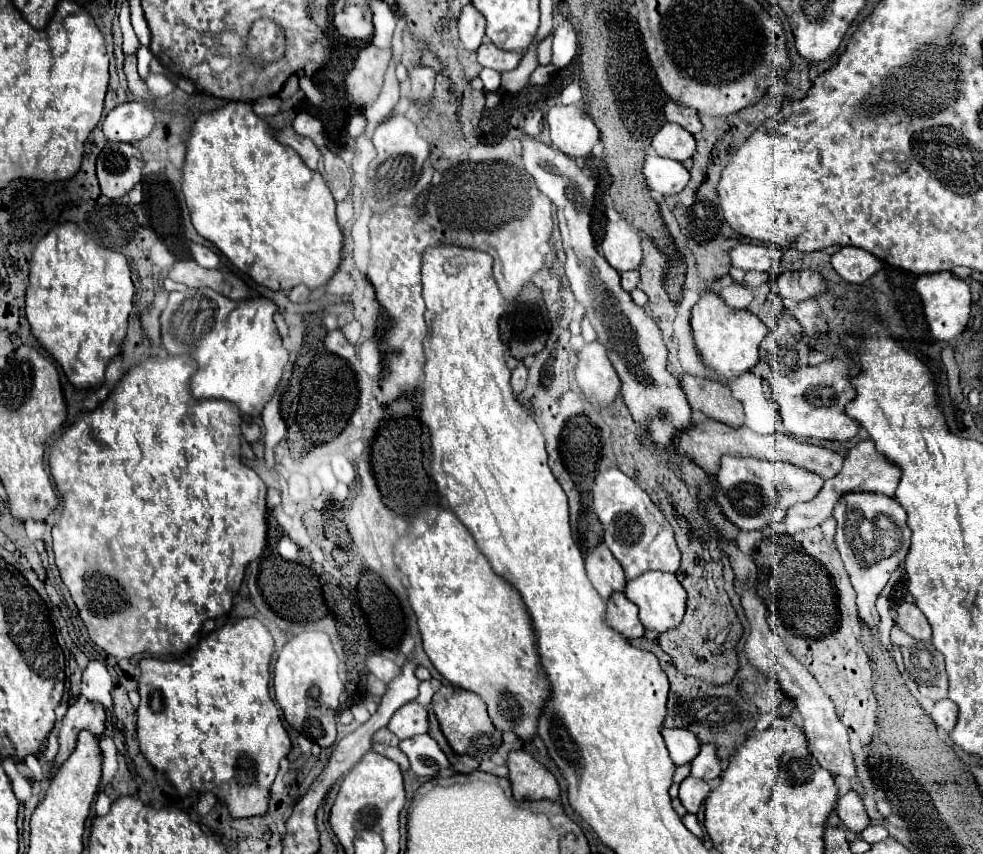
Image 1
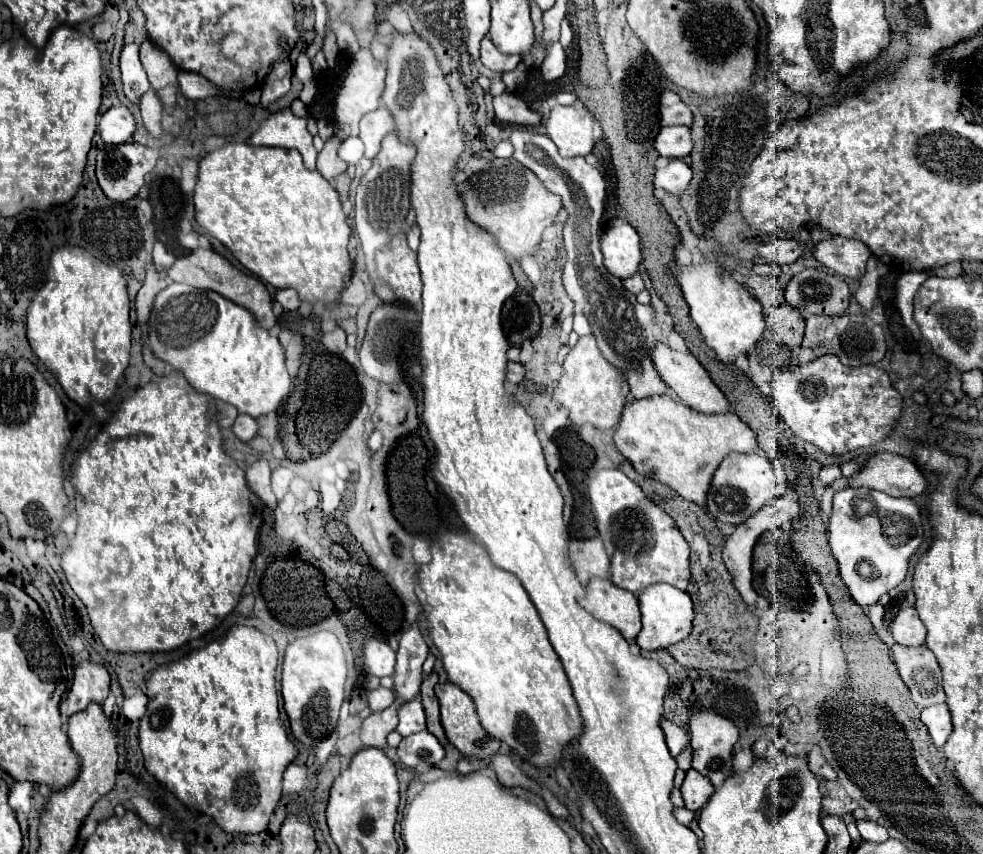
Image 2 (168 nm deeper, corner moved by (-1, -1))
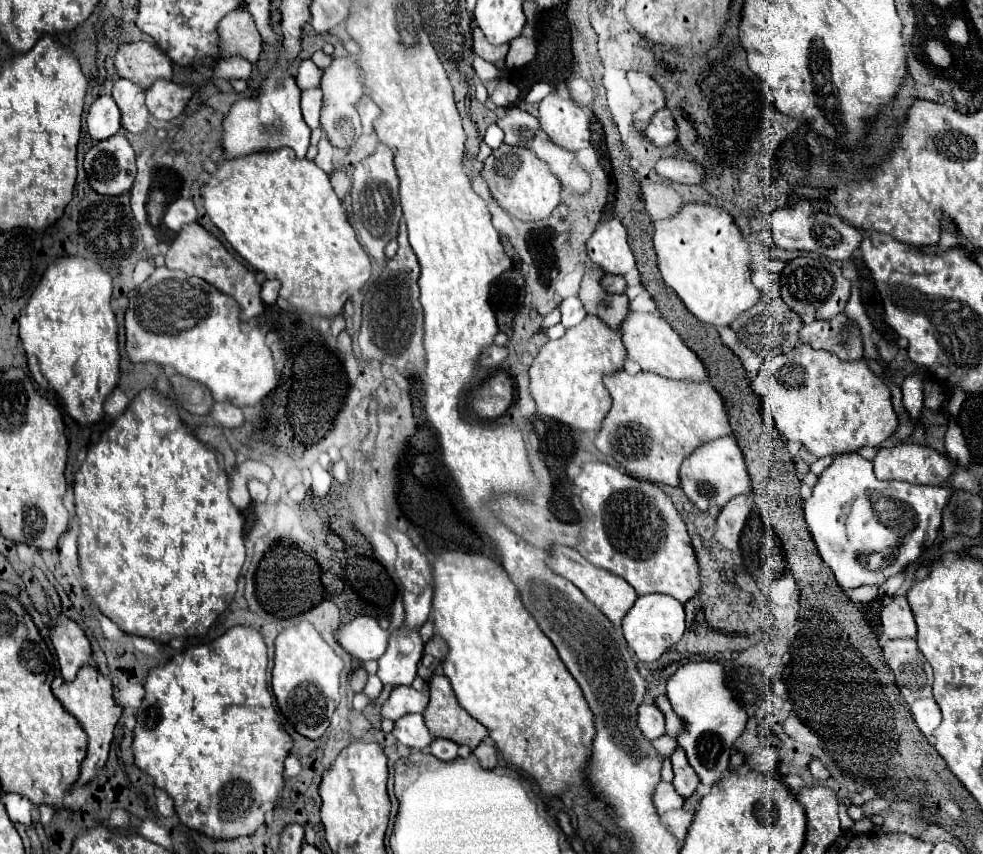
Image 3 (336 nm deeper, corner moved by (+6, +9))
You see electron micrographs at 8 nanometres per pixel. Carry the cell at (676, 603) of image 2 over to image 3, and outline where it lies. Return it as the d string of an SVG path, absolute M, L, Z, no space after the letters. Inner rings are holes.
M647 594L639 596L633 608L623 618L623 636L629 648L641 662L657 662L663 652L681 640L685 632L685 612L683 604L665 594Z

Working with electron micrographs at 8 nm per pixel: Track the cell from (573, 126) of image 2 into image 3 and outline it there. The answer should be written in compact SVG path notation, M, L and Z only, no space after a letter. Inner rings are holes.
M549 94L539 104L541 130L561 148L577 152L589 146L591 114L571 98Z

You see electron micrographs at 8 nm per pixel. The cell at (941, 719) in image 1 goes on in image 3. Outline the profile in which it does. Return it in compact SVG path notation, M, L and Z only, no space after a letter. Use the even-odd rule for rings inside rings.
M921 698L917 702L911 704L911 712L913 712L913 718L915 718L915 724L917 728L929 738L933 734L933 730L941 724L941 712L939 712L939 706L935 704L933 698Z

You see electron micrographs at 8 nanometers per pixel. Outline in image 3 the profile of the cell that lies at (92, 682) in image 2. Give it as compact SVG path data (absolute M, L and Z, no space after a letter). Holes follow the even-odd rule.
M67 620L65 624L53 624L49 628L59 668L65 680L73 680L83 664L91 662L91 646L85 632L77 622Z

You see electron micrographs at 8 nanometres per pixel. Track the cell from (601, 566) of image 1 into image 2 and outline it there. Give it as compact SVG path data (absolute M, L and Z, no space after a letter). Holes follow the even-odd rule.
M600 538L572 540L570 556L582 586L588 586L592 578L610 578L610 560Z

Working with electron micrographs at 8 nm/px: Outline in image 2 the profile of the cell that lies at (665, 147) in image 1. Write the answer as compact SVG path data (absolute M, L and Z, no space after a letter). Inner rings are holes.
M666 126L656 136L654 148L666 158L684 158L692 152L692 138L688 126Z

